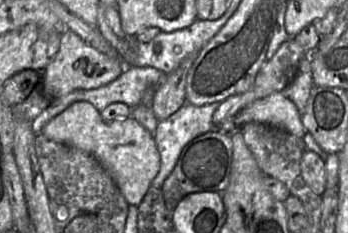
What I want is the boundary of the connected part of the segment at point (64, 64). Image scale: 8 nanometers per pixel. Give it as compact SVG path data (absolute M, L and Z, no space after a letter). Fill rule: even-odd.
M66 28L61 35L60 47L54 58L41 72L39 87L51 100L78 89L96 89L117 79L125 64L119 57L103 54L87 44L78 34Z

